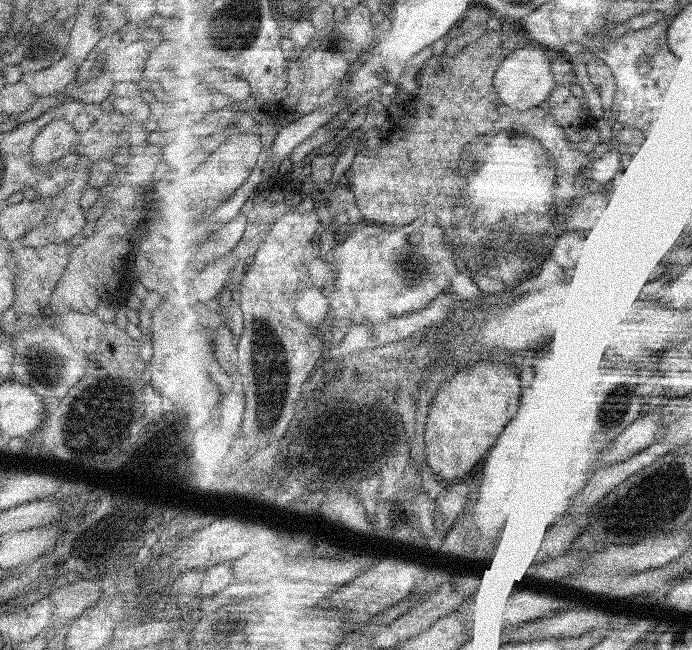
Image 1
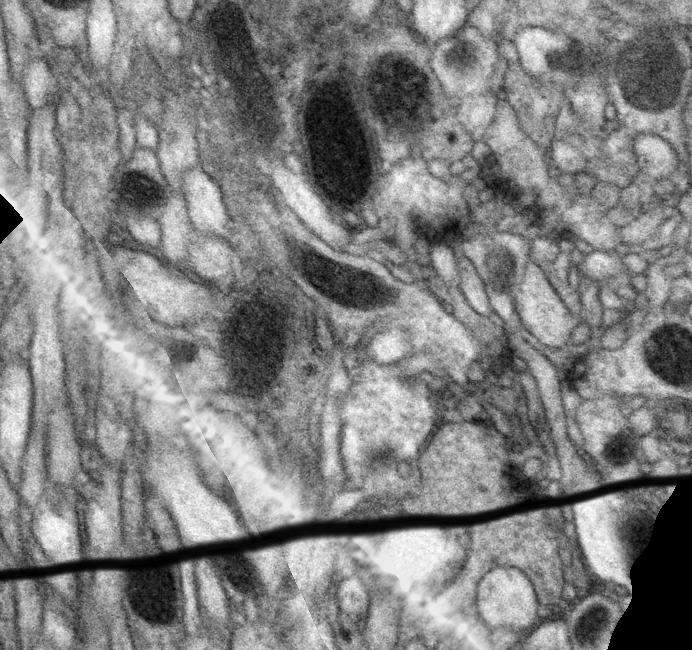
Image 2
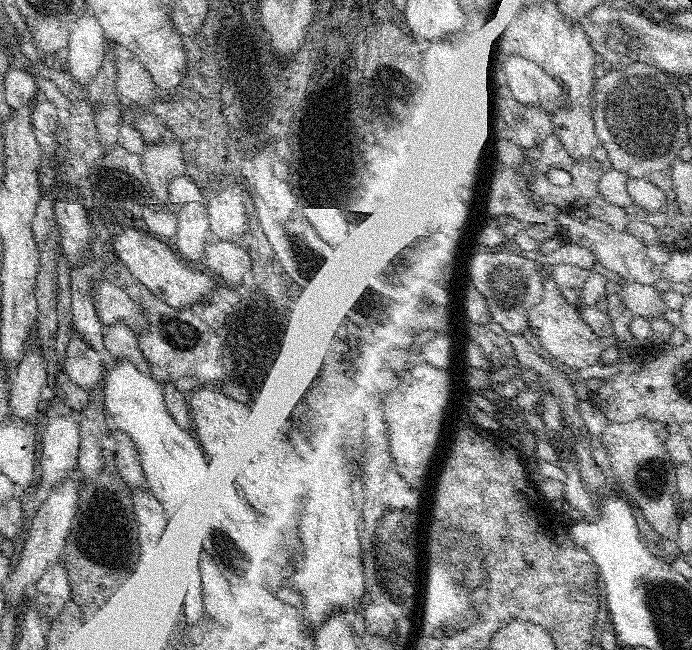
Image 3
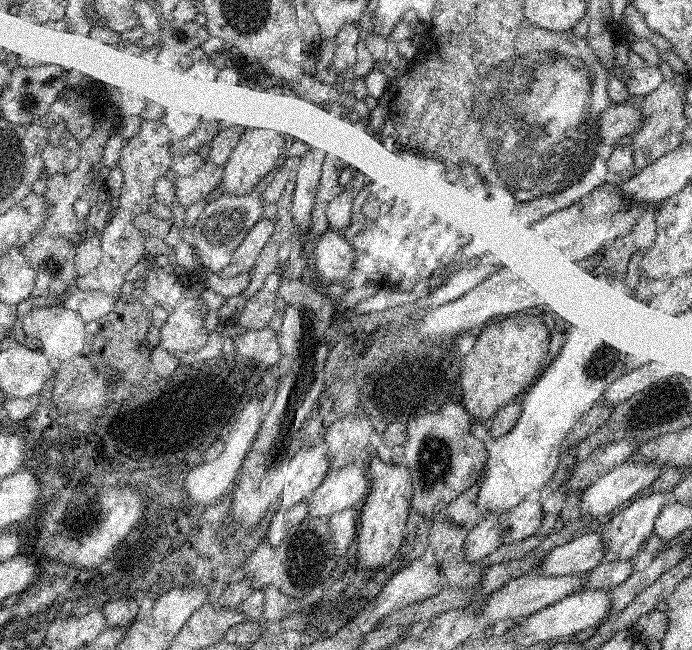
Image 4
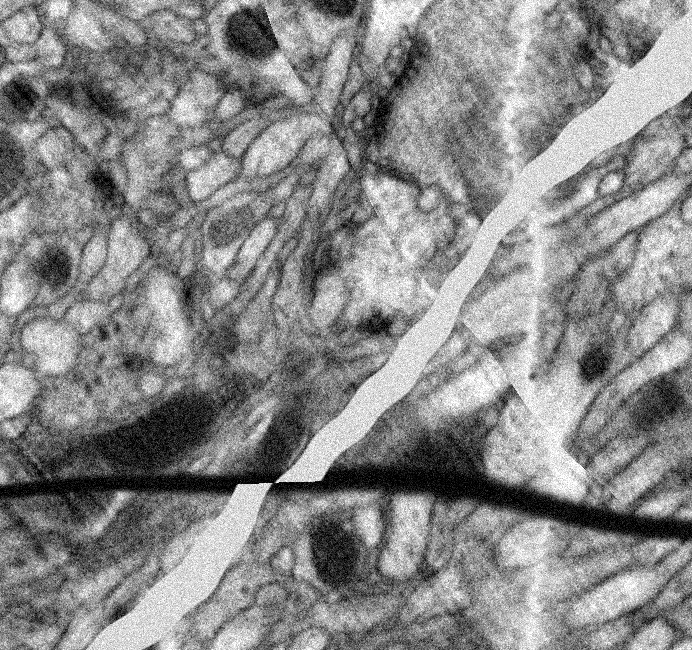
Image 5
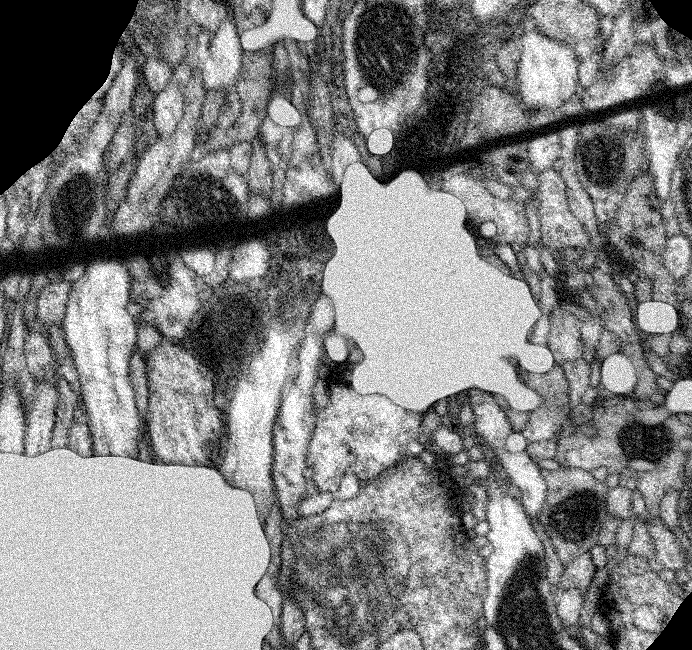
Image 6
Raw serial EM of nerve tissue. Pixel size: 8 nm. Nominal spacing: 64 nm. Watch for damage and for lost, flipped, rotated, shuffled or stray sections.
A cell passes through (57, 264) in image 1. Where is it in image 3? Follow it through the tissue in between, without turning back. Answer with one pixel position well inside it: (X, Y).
(524, 128)

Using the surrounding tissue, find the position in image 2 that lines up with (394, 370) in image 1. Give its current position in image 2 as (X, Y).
(297, 407)

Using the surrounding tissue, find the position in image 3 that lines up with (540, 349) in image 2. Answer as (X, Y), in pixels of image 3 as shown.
(558, 366)

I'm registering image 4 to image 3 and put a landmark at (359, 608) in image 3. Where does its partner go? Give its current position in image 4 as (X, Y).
(622, 176)

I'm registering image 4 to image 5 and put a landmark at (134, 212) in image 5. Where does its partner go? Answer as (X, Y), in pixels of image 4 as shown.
(128, 216)

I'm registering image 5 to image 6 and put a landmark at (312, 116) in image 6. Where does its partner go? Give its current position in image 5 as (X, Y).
(181, 502)

